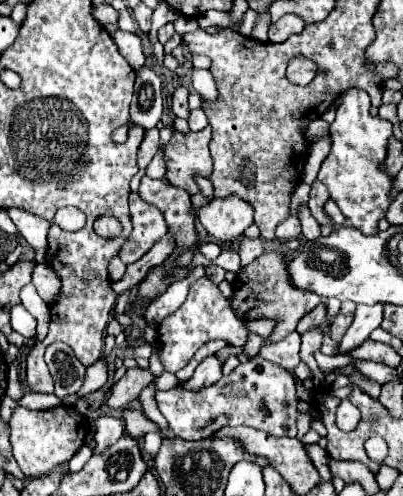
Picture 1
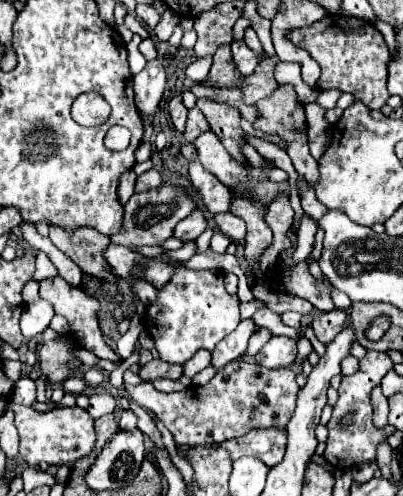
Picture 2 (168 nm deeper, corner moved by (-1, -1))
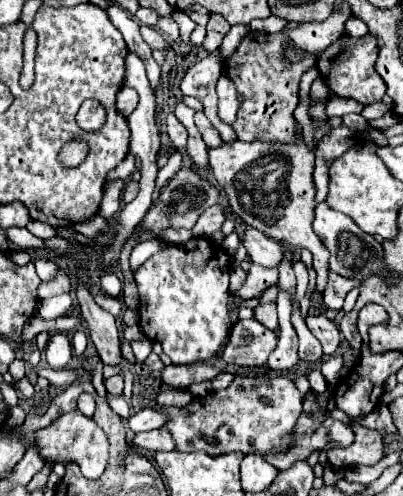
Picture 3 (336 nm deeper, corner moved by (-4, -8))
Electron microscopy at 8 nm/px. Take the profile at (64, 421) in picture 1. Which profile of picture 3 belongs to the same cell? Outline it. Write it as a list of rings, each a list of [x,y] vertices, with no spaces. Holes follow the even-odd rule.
[[[79,410],[67,412],[63,414],[57,422],[53,422],[51,426],[37,430],[35,432],[35,446],[39,450],[39,456],[43,458],[45,464],[55,464],[55,462],[75,462],[79,464],[81,472],[85,478],[99,478],[107,466],[107,458],[109,458],[109,442],[105,432],[87,416],[83,416]]]

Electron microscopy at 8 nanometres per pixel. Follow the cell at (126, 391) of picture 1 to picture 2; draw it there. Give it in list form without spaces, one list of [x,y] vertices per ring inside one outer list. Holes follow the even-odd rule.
[[[152,359],[150,363],[142,365],[140,369],[140,379],[142,381],[152,381],[152,379],[180,379],[184,367],[176,363],[168,363],[162,359]]]

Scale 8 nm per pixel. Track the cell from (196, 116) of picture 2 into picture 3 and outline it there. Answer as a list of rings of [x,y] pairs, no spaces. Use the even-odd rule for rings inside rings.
[[[197,112],[195,114],[195,126],[201,132],[201,136],[203,136],[203,140],[205,140],[208,148],[216,148],[224,144],[223,140],[221,140],[219,130],[209,122],[209,118],[203,112]]]

